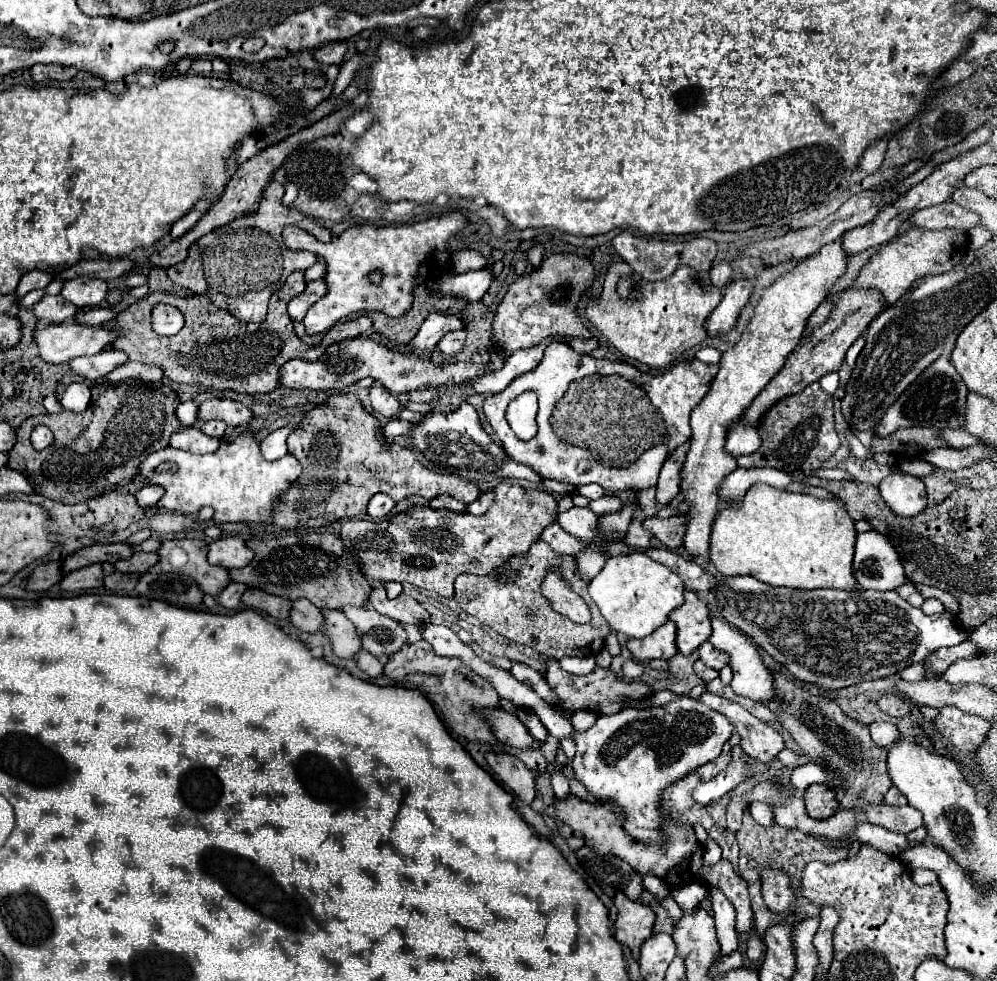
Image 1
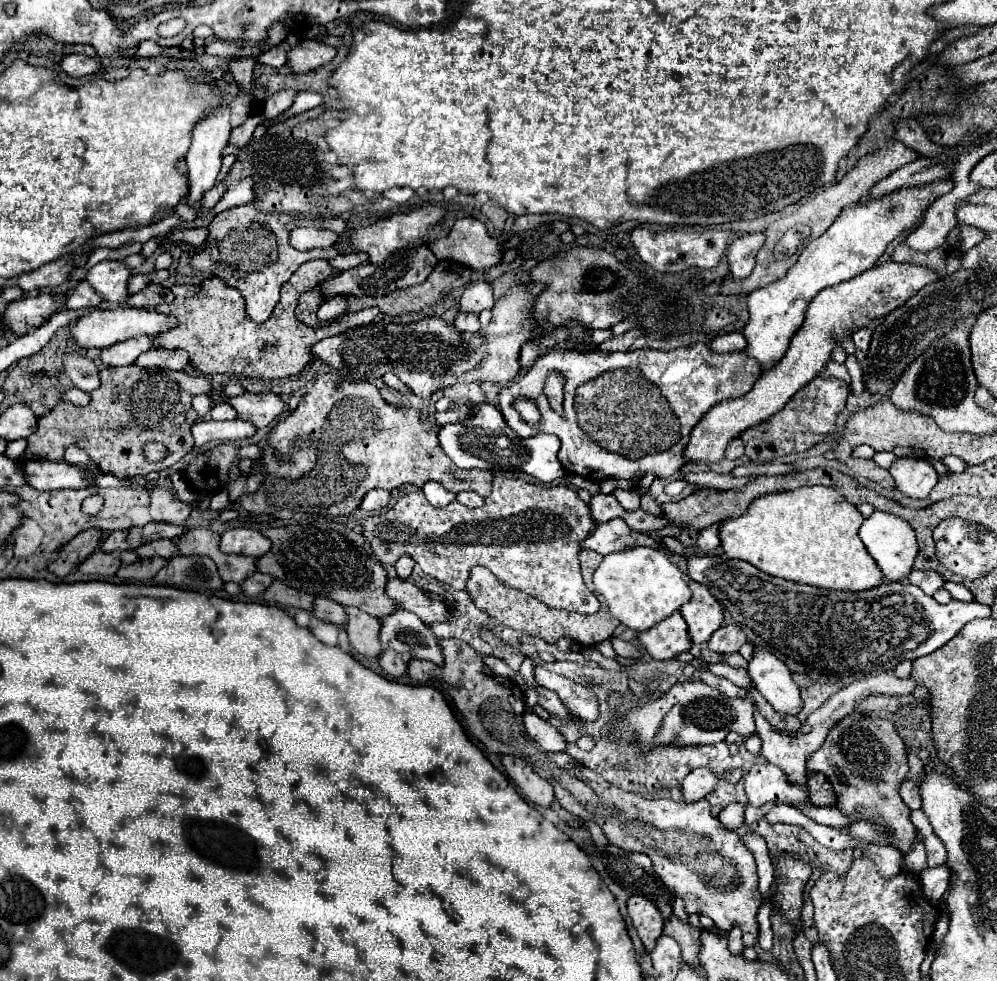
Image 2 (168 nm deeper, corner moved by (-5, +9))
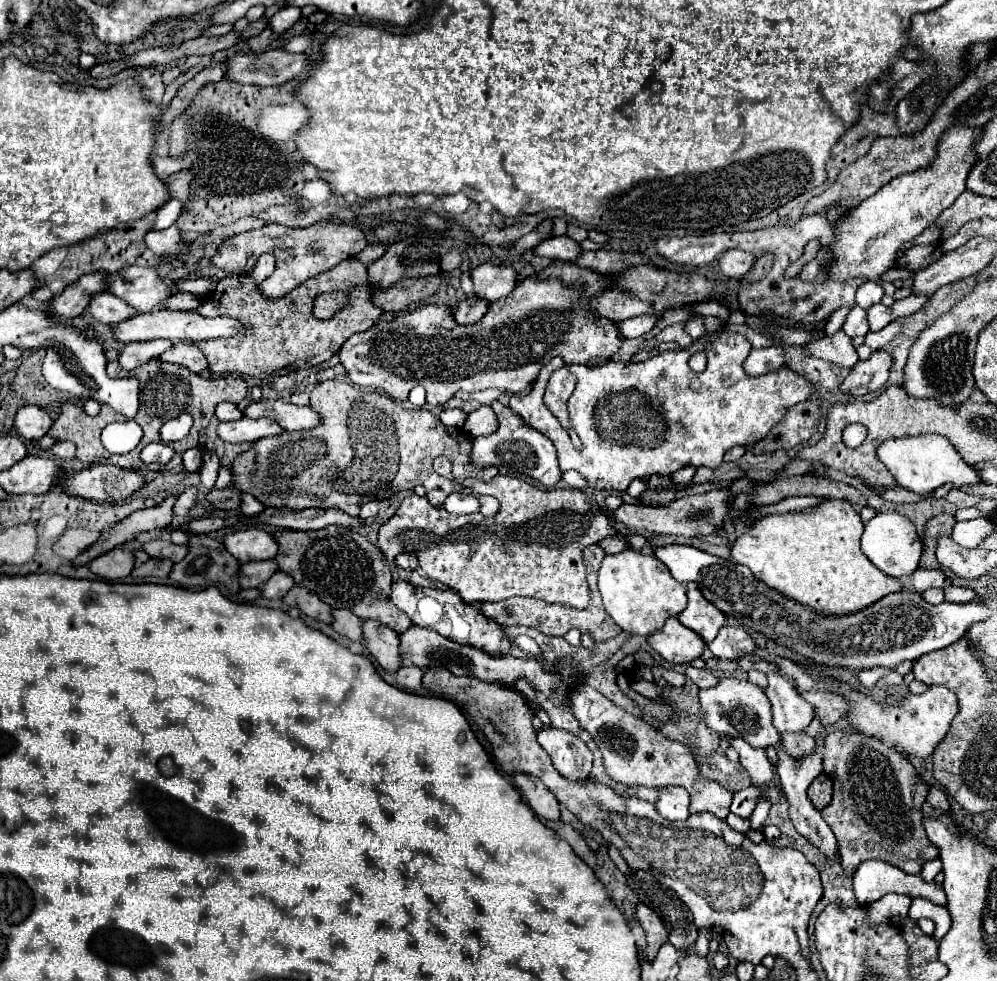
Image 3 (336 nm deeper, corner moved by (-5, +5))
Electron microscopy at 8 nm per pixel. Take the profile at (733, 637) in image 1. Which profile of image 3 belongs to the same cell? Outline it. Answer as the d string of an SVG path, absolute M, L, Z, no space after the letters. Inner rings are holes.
M768 674L766 696L772 704L772 722L778 732L800 732L812 722L812 706L784 676Z

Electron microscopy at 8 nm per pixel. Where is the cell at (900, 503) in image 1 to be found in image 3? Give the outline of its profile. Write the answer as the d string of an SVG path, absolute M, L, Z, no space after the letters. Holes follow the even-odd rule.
M938 434L886 440L878 448L878 458L886 464L886 468L892 472L892 476L904 490L910 490L918 496L930 496L938 486L948 482L956 486L980 482L980 478L976 476L976 470L958 456L958 452L952 448L952 444L944 436L938 436Z

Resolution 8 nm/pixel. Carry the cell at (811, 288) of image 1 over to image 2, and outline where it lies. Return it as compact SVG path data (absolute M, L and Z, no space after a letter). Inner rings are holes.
M938 180L924 186L910 186L890 192L882 198L874 198L868 202L860 202L844 208L844 212L836 218L836 224L828 228L820 238L808 238L800 252L798 262L788 270L782 280L776 280L760 290L754 290L748 296L748 312L750 320L744 328L744 338L748 340L748 348L744 350L748 356L756 358L762 370L772 368L772 364L780 362L786 354L790 338L804 322L804 312L810 300L828 286L846 282L868 268L876 266L878 258L886 252L886 246L896 240L904 230L910 230L920 222L928 206L948 194L952 190L952 180Z

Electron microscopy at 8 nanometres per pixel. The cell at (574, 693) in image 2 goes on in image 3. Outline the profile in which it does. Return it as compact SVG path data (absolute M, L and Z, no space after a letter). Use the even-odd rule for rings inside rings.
M578 684L570 692L570 708L580 722L584 730L592 734L596 740L606 772L612 780L628 786L648 786L648 788L658 788L658 786L682 786L690 792L692 804L690 812L712 812L718 818L726 818L730 812L732 804L732 794L720 786L718 782L712 780L702 780L698 778L696 762L688 748L682 744L664 738L660 732L656 732L650 724L646 724L642 718L626 712L624 708L616 706L608 698L604 698L598 690L594 690L588 684Z

